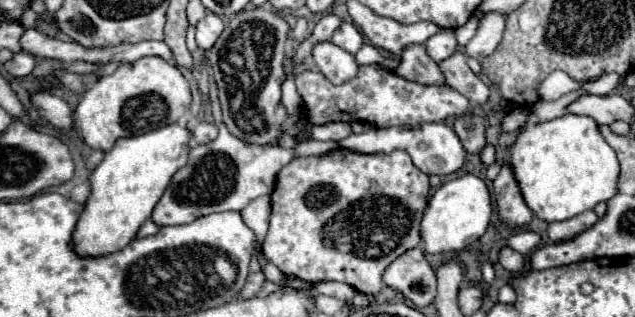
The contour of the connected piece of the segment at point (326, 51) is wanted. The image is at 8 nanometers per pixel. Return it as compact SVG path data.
M317 42L313 46L313 60L333 84L343 84L351 80L359 68L355 58L333 42Z

